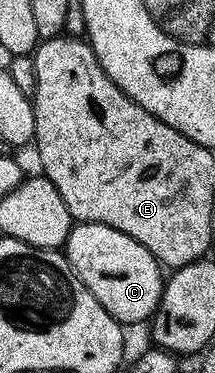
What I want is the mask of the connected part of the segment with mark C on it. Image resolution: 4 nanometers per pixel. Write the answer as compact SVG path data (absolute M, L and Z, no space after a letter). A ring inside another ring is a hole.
M74 223L68 238L65 239L63 254L69 259L73 273L81 279L83 286L87 286L87 290L91 290L91 294L95 294L95 298L101 303L103 310L107 310L107 314L114 316L120 324L140 320L148 321L157 311L163 287L162 265L151 254L151 250L147 250L147 246L135 242L135 238L123 234L123 230L115 230L106 224Z

